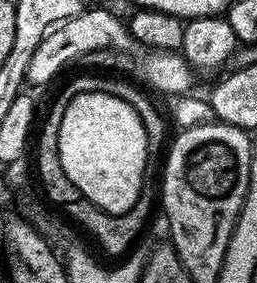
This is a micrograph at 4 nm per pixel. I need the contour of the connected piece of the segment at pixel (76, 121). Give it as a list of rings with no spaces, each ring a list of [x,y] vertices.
[[[84,92],[75,95],[64,112],[60,123],[59,143],[60,165],[68,173],[68,181],[77,189],[79,196],[92,201],[100,210],[110,215],[119,215],[140,201],[142,178],[146,175],[148,148],[144,125],[136,117],[136,109],[120,97],[102,92]]]

